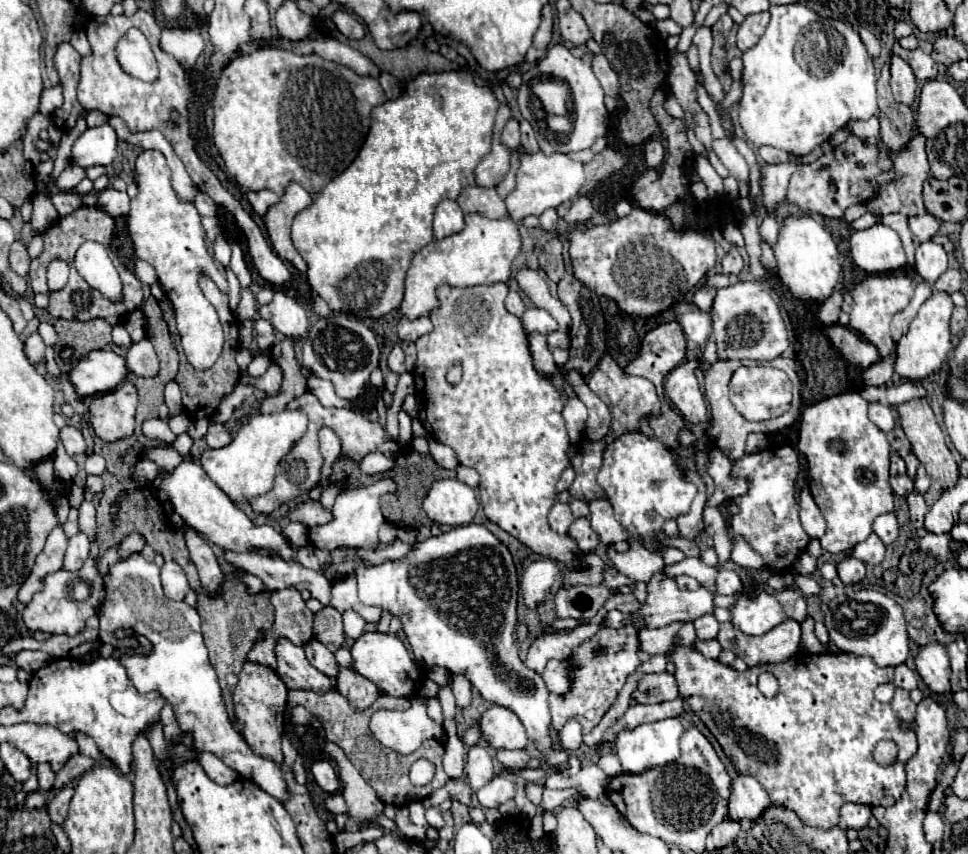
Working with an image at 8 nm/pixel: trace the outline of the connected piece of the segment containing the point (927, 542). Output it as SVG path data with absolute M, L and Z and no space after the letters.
M926 533L920 539L920 549L926 551L926 553L930 553L936 561L946 561L950 557L948 543L950 543L950 533L942 533L942 535Z

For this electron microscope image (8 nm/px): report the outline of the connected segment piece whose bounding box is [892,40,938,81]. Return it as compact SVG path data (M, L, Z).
M896 40L892 52L896 55L900 55L900 57L912 67L916 79L928 81L928 79L934 79L934 77L938 75L938 67L936 67L934 59L932 59L930 55L926 55L922 49L914 49L914 51L904 49L904 47L901 47L899 44L899 41Z

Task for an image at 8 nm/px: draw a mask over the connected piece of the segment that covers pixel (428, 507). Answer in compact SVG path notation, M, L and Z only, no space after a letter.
M458 479L434 481L424 499L426 515L440 525L468 525L480 509L478 497L472 487Z

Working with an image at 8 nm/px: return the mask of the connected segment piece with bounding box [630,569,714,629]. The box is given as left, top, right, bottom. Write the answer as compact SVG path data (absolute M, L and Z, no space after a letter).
M664 569L660 573L656 573L648 583L646 583L646 601L640 603L640 607L630 613L630 619L642 619L644 627L648 629L658 629L658 627L666 627L674 621L694 621L696 617L704 615L704 613L712 613L714 603L712 603L712 595L700 587L696 591L688 591L682 589L676 583L676 577L668 575Z

